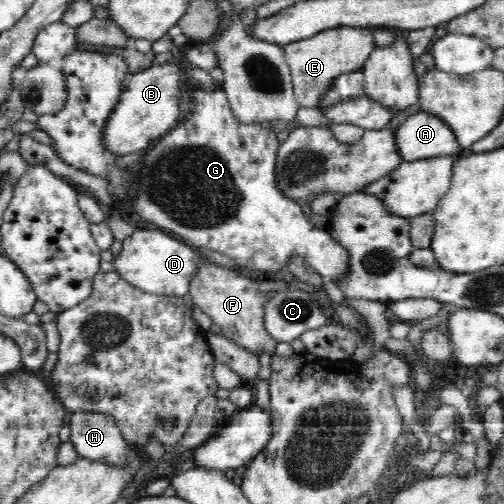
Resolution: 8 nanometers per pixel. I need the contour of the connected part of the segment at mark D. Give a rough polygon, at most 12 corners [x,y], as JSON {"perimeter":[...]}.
{"perimeter":[[135,230],[113,268],[144,292],[183,297],[198,254]]}

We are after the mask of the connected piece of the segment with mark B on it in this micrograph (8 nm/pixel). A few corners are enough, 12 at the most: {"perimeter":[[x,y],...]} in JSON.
{"perimeter":[[184,64],[130,77],[104,126],[114,153],[148,149],[180,118]]}

